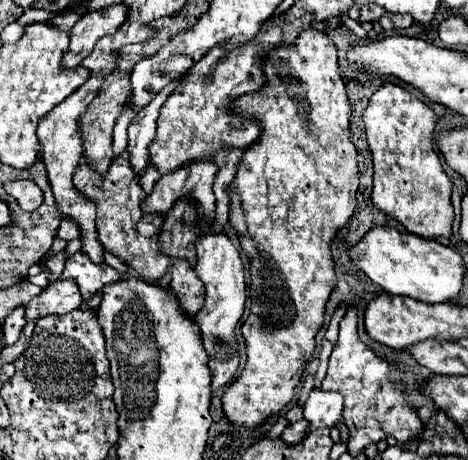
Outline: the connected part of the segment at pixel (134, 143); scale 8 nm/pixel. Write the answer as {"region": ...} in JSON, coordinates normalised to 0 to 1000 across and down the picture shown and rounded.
{"region":[[[344,196],[340,209],[331,209],[331,217],[323,226],[310,230],[306,243],[297,243],[271,287],[276,287],[276,313],[271,313],[271,330],[276,330],[276,352],[280,365],[293,383],[301,383],[318,357],[318,330],[314,317],[331,296],[331,278],[335,278],[335,252],[340,252],[340,235],[344,226],[357,217],[357,209],[365,204],[365,196]]]}

